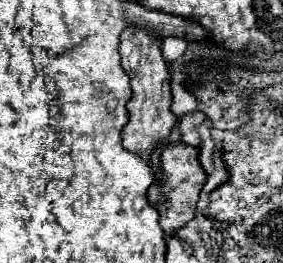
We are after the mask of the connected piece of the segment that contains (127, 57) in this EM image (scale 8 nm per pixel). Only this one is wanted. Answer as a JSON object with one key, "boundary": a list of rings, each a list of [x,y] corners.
{"boundary":[[[140,28],[124,30],[120,40],[122,68],[130,76],[130,86],[132,86],[132,98],[126,104],[130,120],[122,128],[122,142],[126,150],[140,156],[152,154],[158,148],[158,144],[164,144],[176,124],[176,116],[170,110],[172,104],[170,72],[162,58],[160,44],[162,42],[156,40],[150,30],[140,30]]]}

